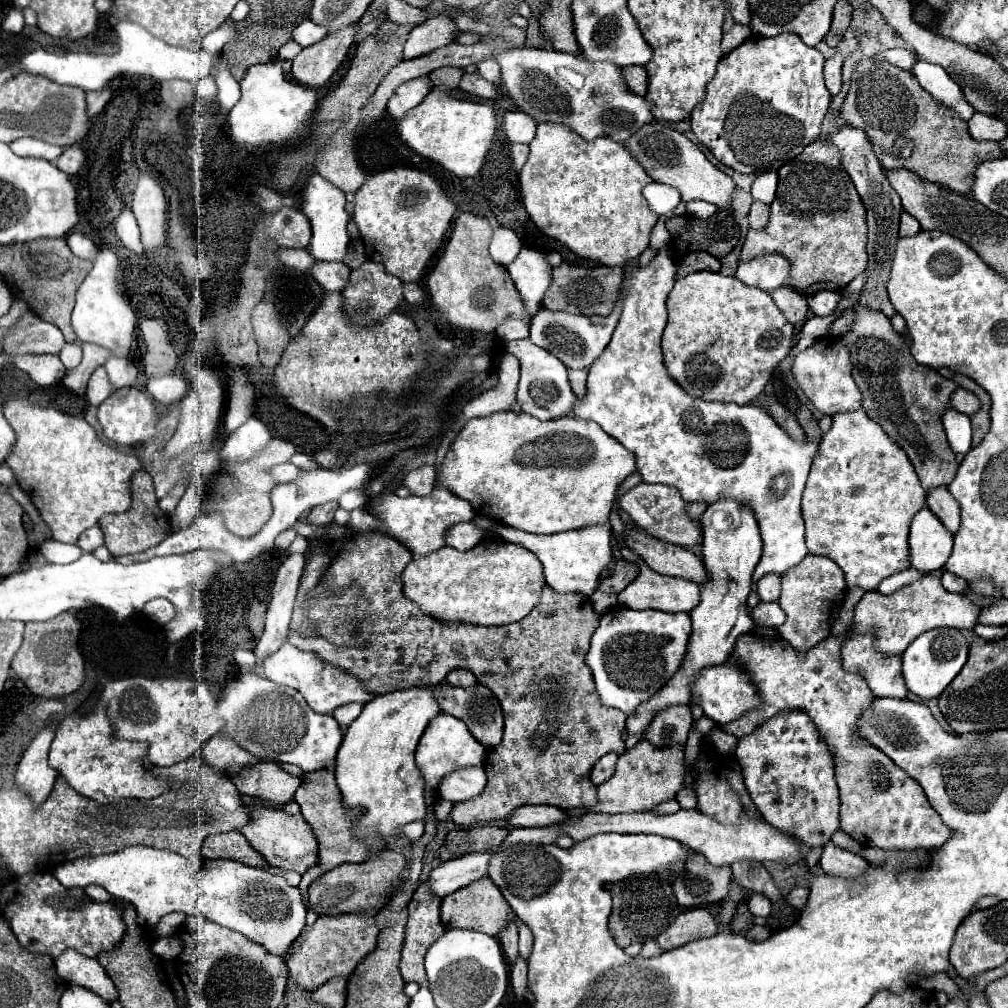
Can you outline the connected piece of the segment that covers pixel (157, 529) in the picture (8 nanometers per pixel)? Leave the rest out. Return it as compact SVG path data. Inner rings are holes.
M145 471L135 473L131 479L131 493L133 493L133 507L129 511L105 515L99 521L99 527L105 533L105 547L111 551L113 557L143 553L169 537L169 517L159 509L159 505L155 505L155 487L151 475Z

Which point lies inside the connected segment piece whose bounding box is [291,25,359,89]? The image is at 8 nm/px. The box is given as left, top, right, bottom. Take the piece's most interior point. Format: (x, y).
(313, 67)

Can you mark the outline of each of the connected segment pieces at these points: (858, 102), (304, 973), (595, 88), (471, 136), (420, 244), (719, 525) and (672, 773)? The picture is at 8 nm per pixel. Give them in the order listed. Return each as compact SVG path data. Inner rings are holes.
M865 59L855 67L841 115L847 123L863 127L867 135L871 135L875 153L885 169L909 169L921 179L945 185L961 195L971 191L973 173L979 161L1005 155L995 141L971 139L965 121L951 115L951 111L923 91L911 71L891 67L877 59Z
M335 915L335 917L319 917L307 931L301 945L289 955L287 969L289 975L297 981L301 989L315 991L333 977L349 977L357 963L365 959L377 947L379 925L375 917L363 915Z
M529 47L501 51L495 59L501 65L501 81L509 97L537 123L563 123L587 141L611 137L617 143L625 143L639 127L653 121L653 103L627 87L621 67L615 63L593 63L583 55Z
M435 87L415 109L399 121L397 131L405 145L419 155L443 165L457 177L475 177L485 161L485 155L495 137L497 119L491 107L481 103L459 101L447 95L445 89Z
M393 167L371 175L355 193L353 219L363 237L367 257L407 283L423 277L427 261L439 249L451 225L453 213L455 205L429 173L415 167Z
M719 499L717 503L711 503L703 513L701 527L703 527L703 561L707 571L711 571L711 583L705 583L701 587L701 603L695 611L689 613L693 619L693 635L687 649L687 659L683 661L683 667L675 673L671 683L667 683L667 687L663 687L659 695L653 695L651 701L643 703L643 707L639 707L639 711L635 711L635 715L627 719L625 729L629 735L643 735L655 711L663 709L665 705L689 703L689 685L693 677L703 667L725 663L727 655L731 655L731 647L735 647L735 639L743 631L757 629L745 605L751 593L753 571L763 553L761 551L763 541L759 535L759 525L753 509L749 505L741 505L735 499Z
M647 739L639 741L633 749L627 749L617 759L615 775L597 787L597 803L589 809L573 809L571 815L583 815L587 811L593 813L631 813L631 811L649 811L663 801L675 799L677 791L683 787L685 773L685 745L673 747L655 747Z

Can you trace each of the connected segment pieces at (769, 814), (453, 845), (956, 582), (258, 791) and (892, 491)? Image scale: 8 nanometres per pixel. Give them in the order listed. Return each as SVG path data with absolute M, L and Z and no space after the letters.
M803 711L775 715L775 719L763 723L759 731L739 739L735 755L755 807L773 827L787 831L787 835L799 835L809 847L823 847L831 841L833 833L839 829L841 803L833 759Z
M491 825L451 831L447 835L441 851L439 851L441 853L441 861L457 859L457 857L463 857L463 855L473 853L473 851L495 849L495 847L499 847L503 843L507 833L509 833L507 829L491 827Z
M943 571L941 583L949 593L965 593L965 589L967 589L967 581L957 575L951 575L949 571Z
M259 761L251 767L245 767L243 771L237 771L231 781L241 793L261 797L275 805L285 805L293 801L293 795L301 785L299 777L283 771L273 761Z
M865 409L835 413L833 427L823 435L819 455L813 459L807 487L803 493L803 519L805 519L805 539L811 555L823 555L833 559L843 571L849 587L863 587L873 591L879 583L899 571L909 567L907 559L907 539L909 523L917 511L925 505L923 487L905 451L891 441L891 437L867 417Z

